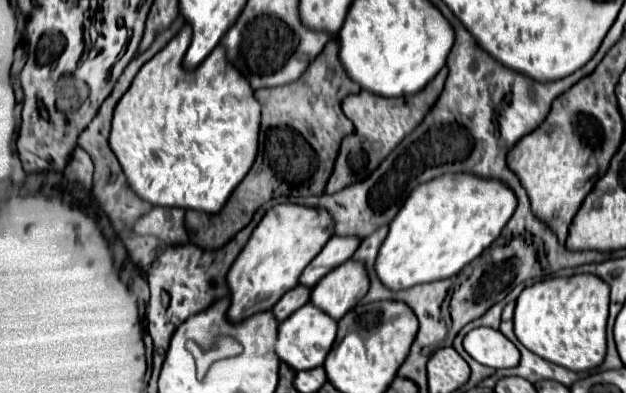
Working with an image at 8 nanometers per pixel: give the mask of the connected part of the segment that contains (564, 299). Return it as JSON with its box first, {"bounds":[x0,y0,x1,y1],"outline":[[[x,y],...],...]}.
{"bounds":[514,275,610,371],"outline":[[[572,275],[538,281],[526,287],[514,311],[514,333],[518,341],[538,357],[570,371],[596,369],[606,355],[610,287],[594,275]]]}

